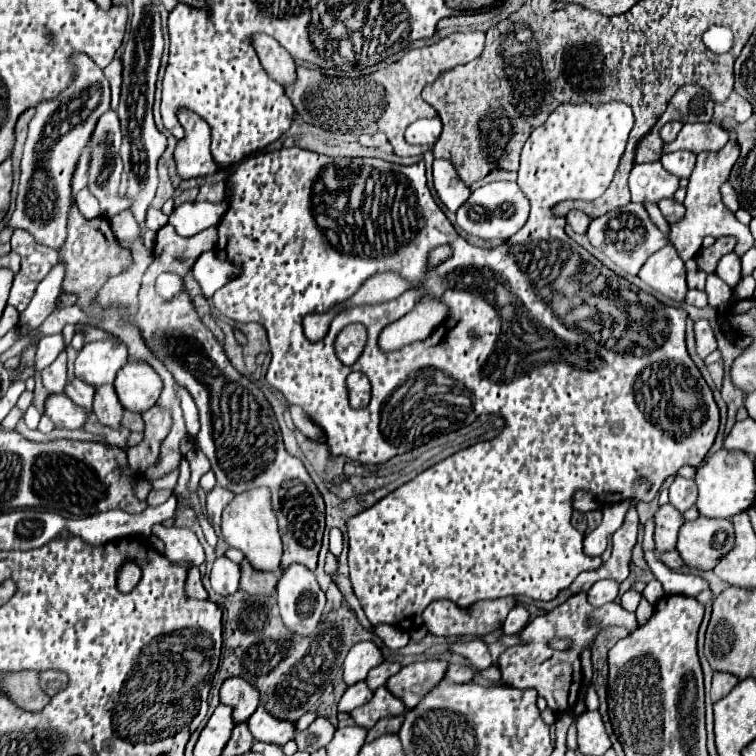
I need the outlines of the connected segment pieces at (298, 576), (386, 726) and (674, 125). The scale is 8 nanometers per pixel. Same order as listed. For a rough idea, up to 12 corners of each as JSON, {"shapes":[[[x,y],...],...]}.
{"shapes":[[[291,564],[277,580],[285,626],[309,636],[325,592],[309,568]],[[403,716],[379,720],[367,734],[367,742],[399,732]],[[667,122],[659,130],[664,143],[672,142],[683,122]]]}

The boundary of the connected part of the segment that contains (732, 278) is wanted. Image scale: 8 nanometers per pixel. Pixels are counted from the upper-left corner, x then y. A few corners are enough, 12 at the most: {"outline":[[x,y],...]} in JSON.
{"outline":[[735,252],[721,258],[717,276],[731,288],[741,280],[741,260]]}

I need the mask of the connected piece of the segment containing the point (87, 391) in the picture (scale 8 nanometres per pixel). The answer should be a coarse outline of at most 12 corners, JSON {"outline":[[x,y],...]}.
{"outline":[[71,380],[65,394],[85,410],[91,410],[95,388]]}

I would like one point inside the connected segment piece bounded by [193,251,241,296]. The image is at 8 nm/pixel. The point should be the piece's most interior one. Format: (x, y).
(210, 272)

